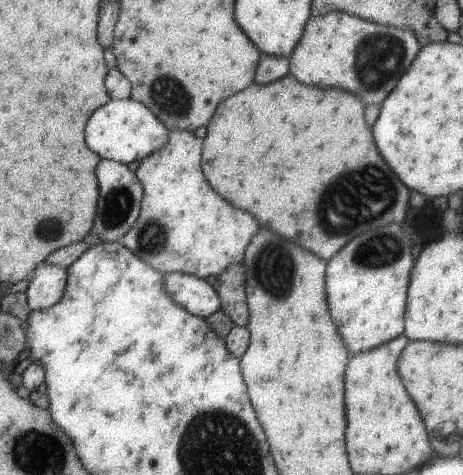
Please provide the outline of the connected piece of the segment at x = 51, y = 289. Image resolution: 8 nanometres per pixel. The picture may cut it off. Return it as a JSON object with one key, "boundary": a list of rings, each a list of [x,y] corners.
{"boundary":[[[38,265],[33,271],[33,276],[28,279],[28,285],[24,291],[30,311],[54,305],[63,294],[66,276],[66,268]]]}

